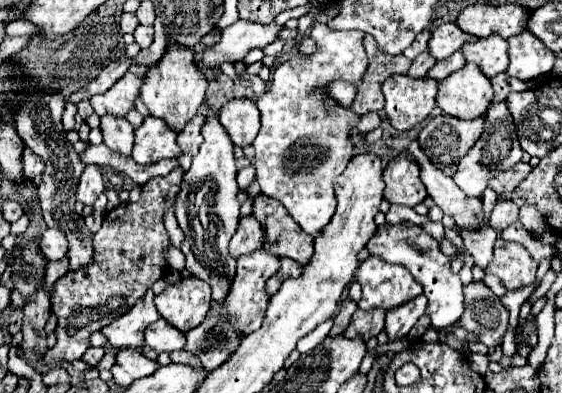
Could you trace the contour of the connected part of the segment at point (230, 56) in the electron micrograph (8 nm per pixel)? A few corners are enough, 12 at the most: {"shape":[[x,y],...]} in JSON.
{"shape":[[236,21],[204,51],[204,67],[242,61],[284,27]]}

